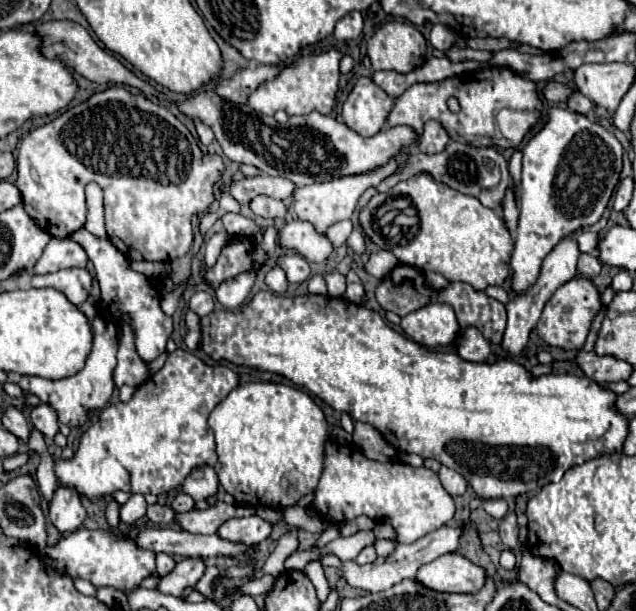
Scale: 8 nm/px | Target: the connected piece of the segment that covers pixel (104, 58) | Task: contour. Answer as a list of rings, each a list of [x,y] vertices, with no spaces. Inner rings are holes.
[[[45,21],[45,23],[37,23],[35,25],[35,33],[41,39],[39,51],[41,51],[43,57],[47,57],[47,59],[59,59],[69,69],[73,69],[75,73],[87,77],[89,81],[109,83],[109,85],[131,85],[131,87],[141,89],[145,95],[163,99],[163,95],[159,95],[151,85],[147,85],[135,73],[131,73],[129,69],[125,69],[119,59],[115,59],[111,53],[107,53],[105,49],[101,49],[81,25],[77,25],[73,21]]]

